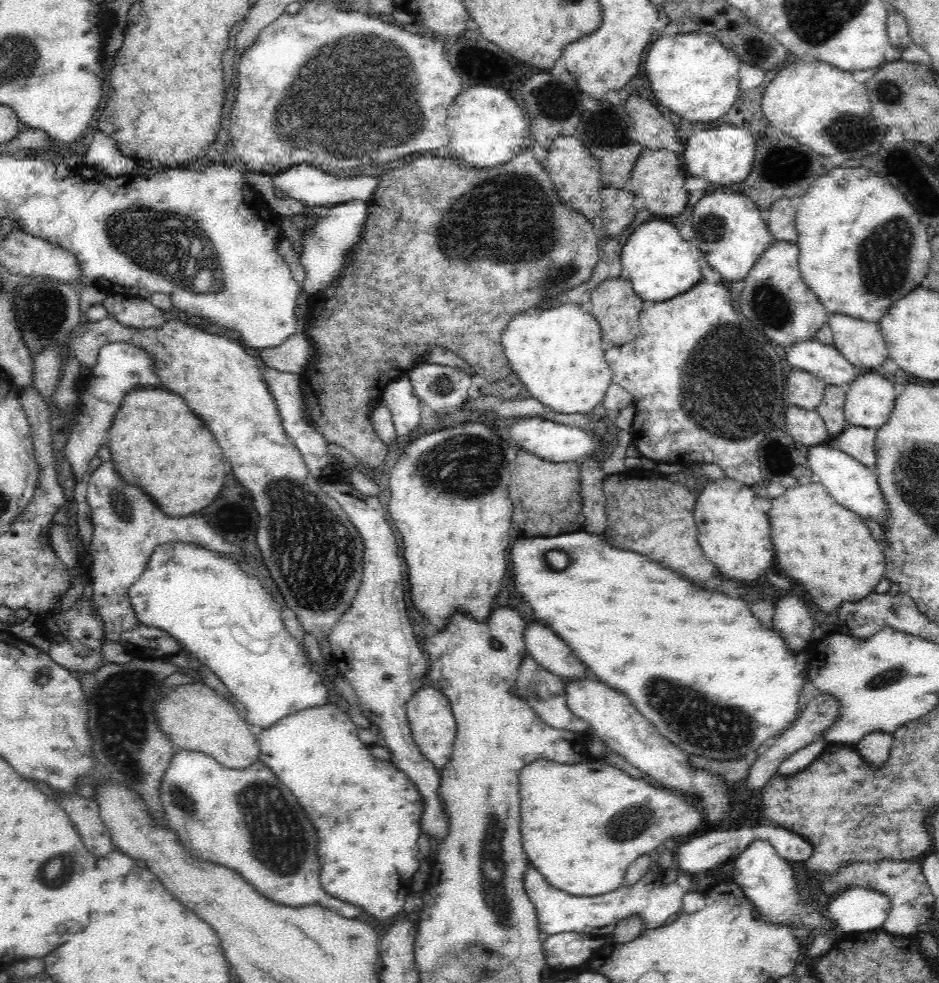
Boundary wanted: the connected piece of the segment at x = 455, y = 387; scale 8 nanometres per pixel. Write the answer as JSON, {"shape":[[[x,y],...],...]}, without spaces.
{"shape":[[[440,365],[410,370],[408,375],[416,396],[426,402],[438,417],[458,410],[469,399],[472,376],[461,368]]]}

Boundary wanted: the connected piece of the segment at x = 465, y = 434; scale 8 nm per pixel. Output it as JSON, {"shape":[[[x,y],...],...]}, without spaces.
{"shape":[[[466,422],[457,424],[444,429],[428,432],[417,436],[410,442],[404,452],[400,455],[394,468],[388,474],[390,485],[390,496],[388,510],[389,520],[394,523],[396,529],[402,534],[404,541],[404,558],[408,565],[408,580],[410,580],[410,594],[412,600],[416,602],[416,608],[430,616],[430,624],[440,630],[447,624],[447,619],[450,618],[455,611],[462,611],[469,618],[476,619],[477,622],[486,622],[488,615],[491,614],[492,604],[495,603],[496,594],[500,590],[500,580],[506,572],[506,564],[508,562],[508,549],[513,542],[511,534],[511,522],[513,517],[513,502],[508,498],[508,486],[510,486],[510,470],[508,464],[511,464],[515,459],[518,446],[512,446],[510,440],[504,442],[500,436],[496,436],[492,429],[483,422]]]}

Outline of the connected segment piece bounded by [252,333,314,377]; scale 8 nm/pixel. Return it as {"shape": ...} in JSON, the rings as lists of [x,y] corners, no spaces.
{"shape":[[[305,333],[293,334],[278,347],[256,349],[252,354],[266,368],[299,377],[304,374],[314,358],[313,345]]]}

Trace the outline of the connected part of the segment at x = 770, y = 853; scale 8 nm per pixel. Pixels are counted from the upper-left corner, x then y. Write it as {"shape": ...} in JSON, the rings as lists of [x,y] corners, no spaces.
{"shape":[[[752,838],[752,842],[735,858],[732,879],[757,909],[757,918],[760,918],[761,922],[794,924],[794,926],[804,926],[808,930],[830,928],[830,924],[820,914],[816,905],[802,904],[800,906],[800,894],[794,884],[795,874],[790,868],[790,864],[791,862],[776,852],[773,844],[770,844],[767,838],[766,840],[761,838],[753,840]]]}

